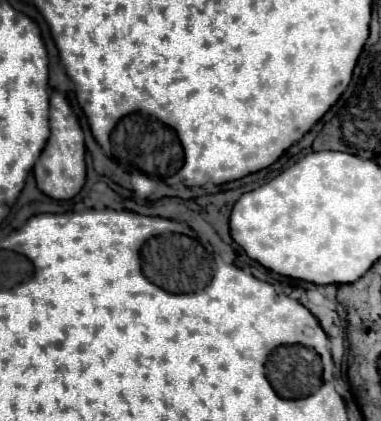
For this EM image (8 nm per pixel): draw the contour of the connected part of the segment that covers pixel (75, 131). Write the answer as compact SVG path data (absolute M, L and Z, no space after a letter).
M52 91L50 95L50 139L40 155L40 159L34 165L34 177L36 185L42 193L46 193L52 199L72 199L86 181L86 161L84 161L84 133L80 129L80 123L66 99L64 93Z

